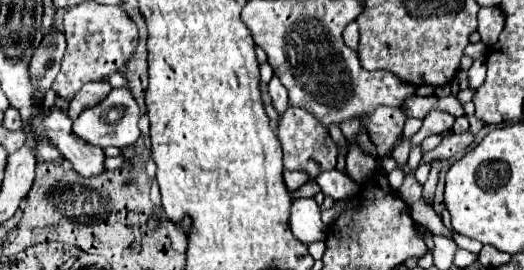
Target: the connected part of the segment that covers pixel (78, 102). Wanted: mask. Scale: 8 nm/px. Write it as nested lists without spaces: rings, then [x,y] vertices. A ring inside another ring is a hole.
[[[105,80],[89,82],[87,86],[83,86],[83,88],[73,96],[71,106],[69,106],[67,114],[75,120],[75,118],[81,114],[81,110],[85,110],[85,108],[89,108],[89,106],[99,104],[99,102],[101,102],[101,100],[103,100],[111,90],[111,84],[109,84],[109,82],[105,82]]]

